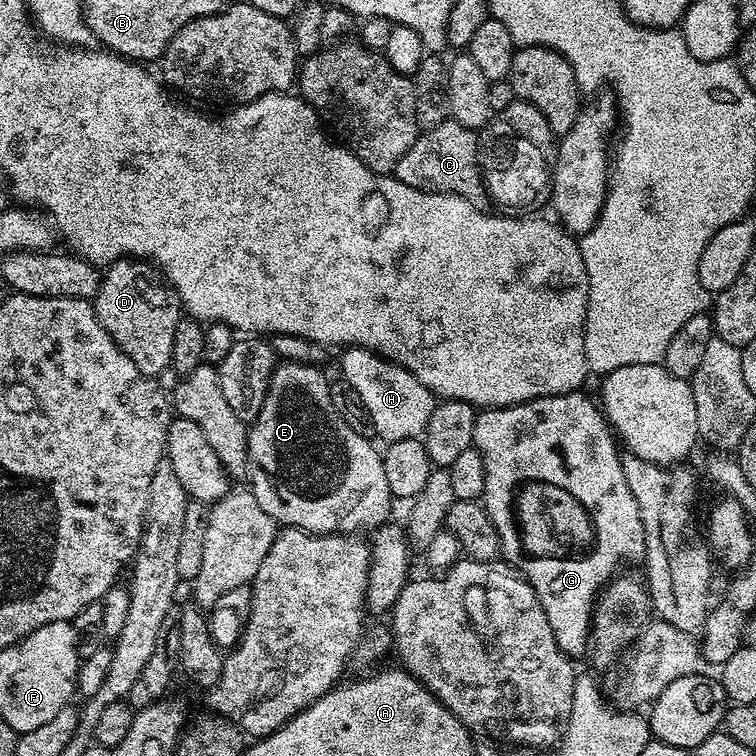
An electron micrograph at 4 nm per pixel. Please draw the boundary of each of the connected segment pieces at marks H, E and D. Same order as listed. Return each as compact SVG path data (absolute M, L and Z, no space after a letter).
M351 346L343 349L344 357L340 360L342 379L350 382L354 390L358 390L358 398L362 398L362 406L366 406L366 414L370 414L372 431L384 442L394 440L405 440L406 438L423 437L426 430L426 422L430 422L430 414L434 414L438 397L410 370L398 366L385 356L379 356L365 348L354 348Z
M289 362L277 363L276 369L272 372L272 377L268 383L268 393L264 395L264 401L260 407L260 412L255 420L251 421L246 432L246 447L248 450L248 470L246 480L249 480L250 490L254 498L258 498L258 506L270 514L270 518L276 520L277 525L289 528L301 528L304 532L315 532L318 536L331 536L333 534L364 534L369 530L375 530L389 519L394 505L394 497L390 490L390 485L386 482L386 470L384 469L384 458L381 449L375 448L369 437L358 434L350 430L346 418L338 414L334 402L330 398L332 385L329 377L324 377L323 367L315 364L292 364Z
M125 258L107 265L100 277L94 307L106 334L114 338L122 354L126 354L126 358L130 358L142 374L160 378L164 371L169 371L174 350L174 329L182 319L182 305L175 290L166 283L163 275L154 271L151 263Z

